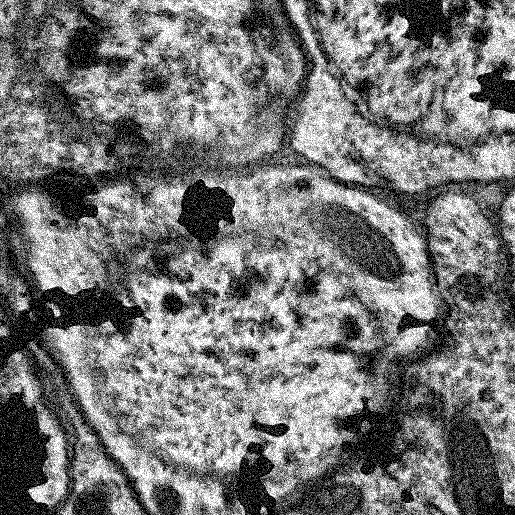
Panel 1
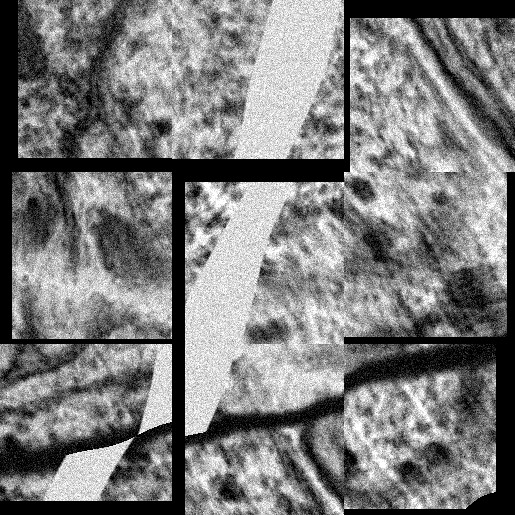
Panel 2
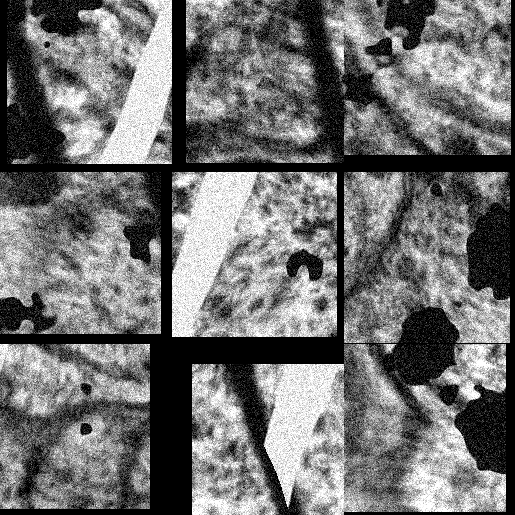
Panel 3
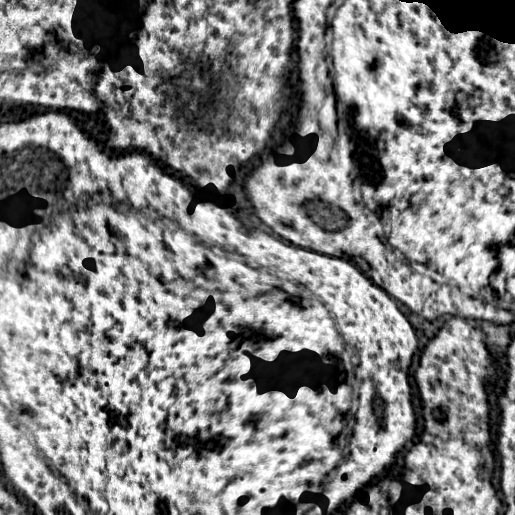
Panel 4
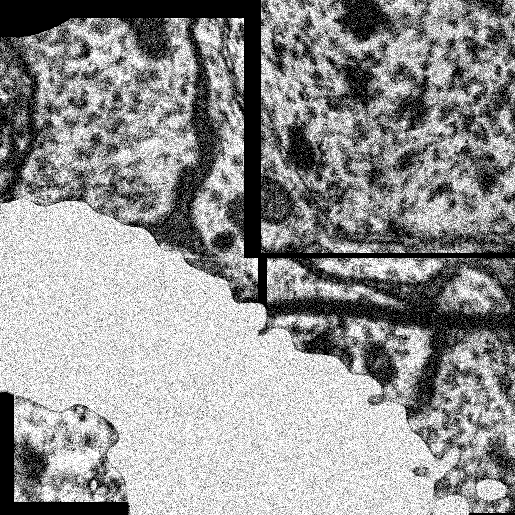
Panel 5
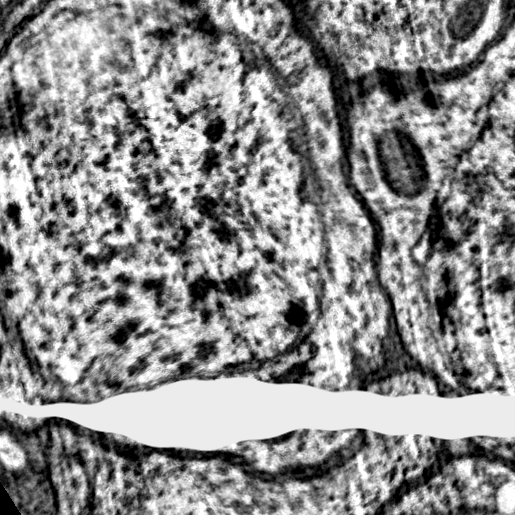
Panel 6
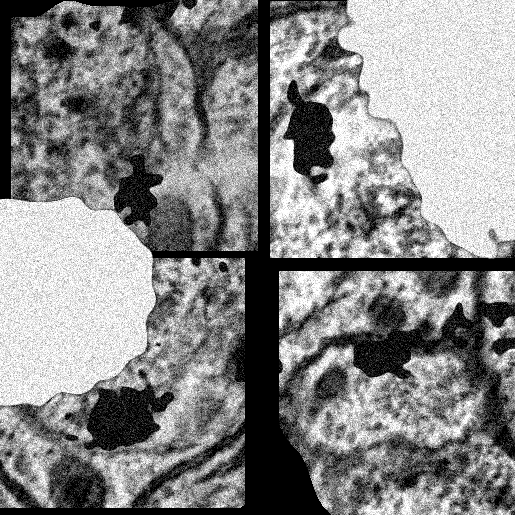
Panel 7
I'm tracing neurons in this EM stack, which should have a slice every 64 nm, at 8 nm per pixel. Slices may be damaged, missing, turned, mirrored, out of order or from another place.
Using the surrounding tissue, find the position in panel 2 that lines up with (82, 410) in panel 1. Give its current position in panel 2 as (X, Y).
(442, 71)

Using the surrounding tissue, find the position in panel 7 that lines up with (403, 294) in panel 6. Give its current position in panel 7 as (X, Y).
(182, 112)

